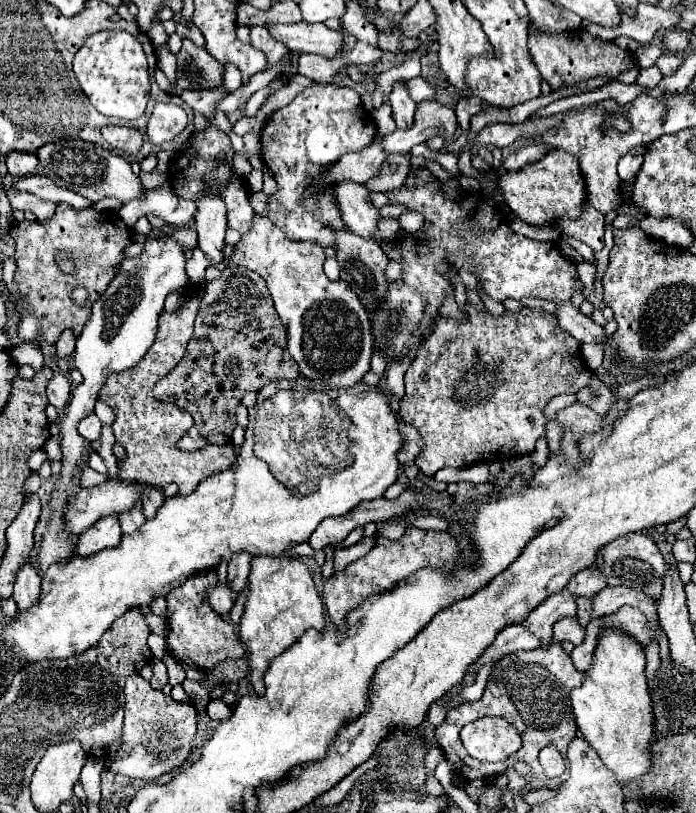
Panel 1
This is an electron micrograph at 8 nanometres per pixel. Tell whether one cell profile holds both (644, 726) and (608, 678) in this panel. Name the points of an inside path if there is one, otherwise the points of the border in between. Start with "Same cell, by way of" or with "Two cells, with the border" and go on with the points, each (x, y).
Same cell, by way of (618, 708)

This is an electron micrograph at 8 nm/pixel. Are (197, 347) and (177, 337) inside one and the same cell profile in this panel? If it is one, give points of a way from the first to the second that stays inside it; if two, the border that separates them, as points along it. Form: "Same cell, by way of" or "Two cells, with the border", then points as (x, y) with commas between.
Two cells, with the border (154, 387), (156, 382), (163, 375), (169, 374), (184, 357), (188, 342), (193, 336), (194, 322), (205, 290)

